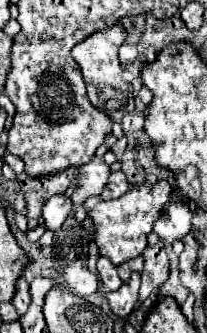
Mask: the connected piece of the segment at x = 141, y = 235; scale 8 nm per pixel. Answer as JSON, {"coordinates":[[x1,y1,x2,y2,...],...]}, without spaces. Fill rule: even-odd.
{"coordinates":[[157,181,153,185,133,185,125,195,111,201,101,201,95,209,87,211,95,225,95,243,99,255,109,257,115,265,139,257,147,247,147,235,151,233,155,219,161,215,169,201,169,193,171,185,167,181]]}

